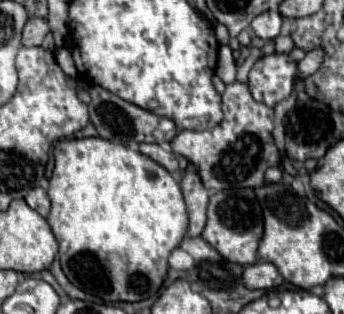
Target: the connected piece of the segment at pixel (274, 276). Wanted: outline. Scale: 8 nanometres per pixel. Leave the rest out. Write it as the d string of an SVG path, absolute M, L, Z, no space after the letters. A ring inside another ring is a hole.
M257 261L253 265L245 265L243 283L247 289L277 289L283 283L283 277L275 265Z

